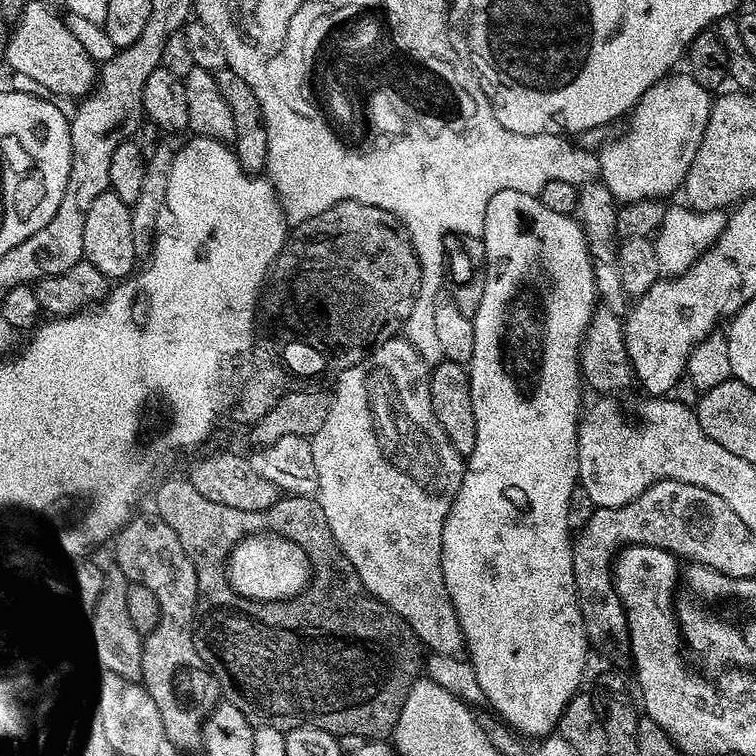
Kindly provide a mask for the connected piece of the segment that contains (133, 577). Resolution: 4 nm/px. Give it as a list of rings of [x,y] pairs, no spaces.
[[[140,516],[128,521],[115,537],[119,571],[129,581],[154,590],[160,603],[160,624],[147,633],[144,643],[142,682],[154,698],[164,723],[164,739],[169,745],[199,749],[206,719],[222,700],[220,681],[200,657],[194,639],[194,617],[198,612],[198,578],[178,534],[165,520]]]

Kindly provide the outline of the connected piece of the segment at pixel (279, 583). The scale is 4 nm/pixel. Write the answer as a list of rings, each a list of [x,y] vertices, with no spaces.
[[[276,533],[247,536],[229,556],[229,584],[240,596],[252,600],[285,600],[301,595],[311,583],[312,561],[297,543]]]

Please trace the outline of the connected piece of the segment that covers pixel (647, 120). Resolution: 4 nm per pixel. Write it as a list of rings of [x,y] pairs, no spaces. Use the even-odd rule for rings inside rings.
[[[669,74],[663,76],[654,86],[646,90],[644,97],[638,101],[627,117],[628,129],[620,137],[609,139],[599,149],[599,179],[609,188],[616,202],[632,204],[636,200],[664,200],[671,192],[681,191],[690,162],[698,154],[698,146],[704,137],[706,122],[712,113],[713,97],[709,89],[704,88],[693,76],[687,74]]]

